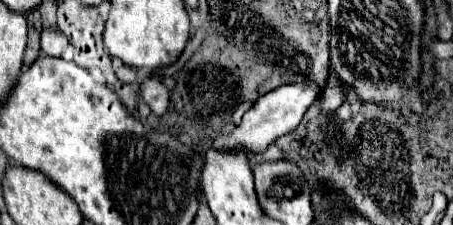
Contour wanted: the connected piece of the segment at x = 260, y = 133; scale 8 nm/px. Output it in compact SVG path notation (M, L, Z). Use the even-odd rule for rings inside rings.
M309 82L287 84L281 88L275 88L253 104L253 108L243 116L243 122L229 136L221 136L221 138L213 140L211 144L215 148L227 148L227 146L229 148L243 148L245 152L255 152L255 154L265 152L269 144L273 144L277 138L293 132L299 126L303 114L319 96L321 96L319 84L309 84Z

